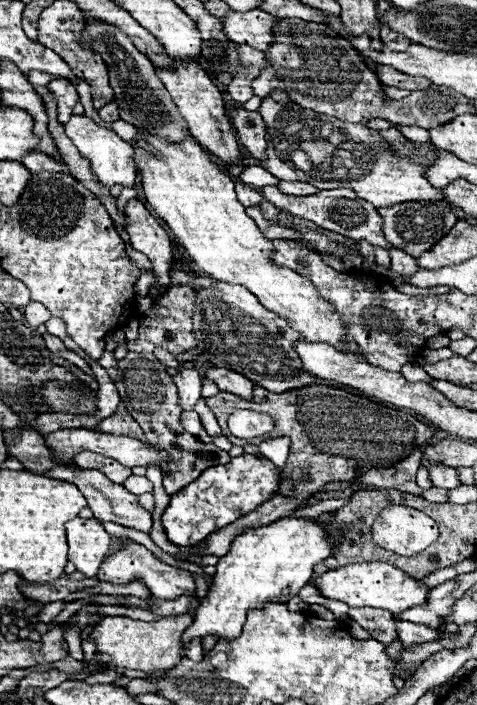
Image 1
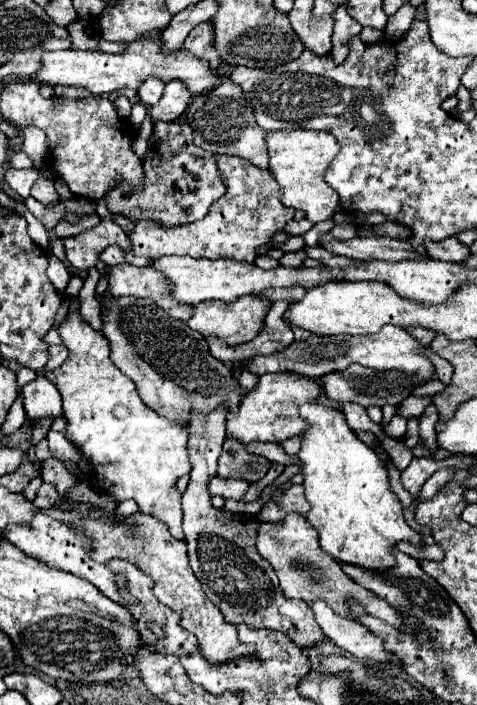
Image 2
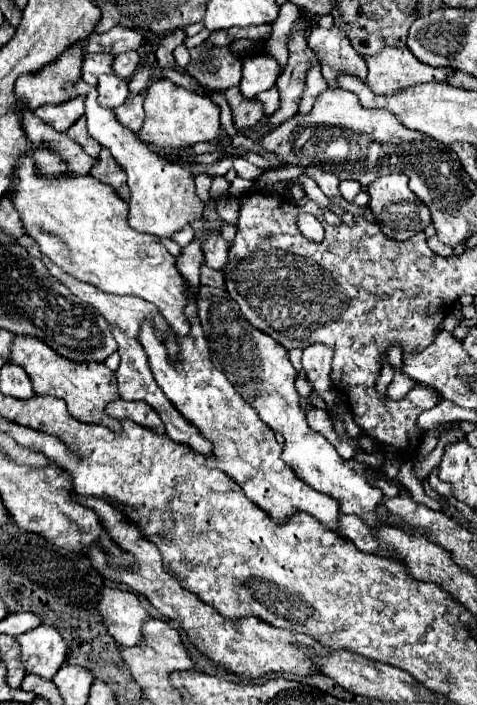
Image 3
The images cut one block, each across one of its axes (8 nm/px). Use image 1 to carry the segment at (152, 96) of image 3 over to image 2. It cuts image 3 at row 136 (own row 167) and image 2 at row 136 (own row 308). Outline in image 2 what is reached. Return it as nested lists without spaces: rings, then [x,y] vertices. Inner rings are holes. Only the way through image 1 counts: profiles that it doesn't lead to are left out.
[[[292,130],[292,132],[268,132],[266,136],[270,152],[270,172],[284,190],[282,202],[294,210],[302,210],[304,216],[312,222],[330,220],[340,206],[340,196],[334,188],[324,182],[324,172],[338,154],[340,146],[330,132],[316,130]]]

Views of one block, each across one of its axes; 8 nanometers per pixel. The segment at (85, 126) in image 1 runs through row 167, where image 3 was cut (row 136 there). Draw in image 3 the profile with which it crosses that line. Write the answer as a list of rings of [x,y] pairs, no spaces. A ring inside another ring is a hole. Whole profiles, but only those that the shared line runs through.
[[[78,80],[76,84],[66,84],[64,90],[70,94],[70,98],[84,96],[86,106],[86,122],[88,122],[88,134],[108,148],[116,162],[122,166],[122,170],[128,174],[128,188],[130,188],[130,200],[128,200],[128,224],[136,232],[154,234],[160,238],[172,238],[174,232],[182,230],[192,218],[202,216],[202,200],[194,194],[194,174],[184,168],[180,162],[172,162],[156,152],[152,148],[138,140],[132,130],[116,122],[116,116],[112,110],[102,108],[98,104],[98,92],[94,86],[84,84]]]

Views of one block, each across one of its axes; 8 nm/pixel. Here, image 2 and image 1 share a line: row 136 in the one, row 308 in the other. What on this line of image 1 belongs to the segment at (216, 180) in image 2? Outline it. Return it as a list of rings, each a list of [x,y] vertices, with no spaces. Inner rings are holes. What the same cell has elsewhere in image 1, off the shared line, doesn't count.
[[[172,286],[164,296],[152,304],[150,310],[146,310],[140,318],[138,338],[128,340],[128,354],[126,358],[118,360],[118,376],[116,376],[116,388],[118,394],[126,406],[126,410],[134,416],[134,420],[144,430],[148,442],[154,448],[166,450],[174,462],[164,464],[164,490],[168,494],[176,494],[184,486],[188,486],[192,480],[196,480],[206,468],[228,464],[230,456],[228,452],[216,448],[214,444],[204,444],[196,436],[188,434],[180,426],[180,406],[178,406],[178,392],[172,384],[172,376],[168,374],[168,366],[164,366],[156,356],[154,350],[162,348],[170,352],[172,356],[178,356],[182,352],[190,352],[196,348],[194,342],[194,326],[192,326],[192,308],[196,304],[196,288],[192,286]]]

